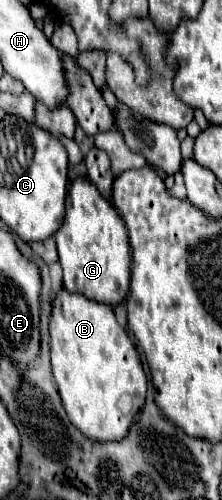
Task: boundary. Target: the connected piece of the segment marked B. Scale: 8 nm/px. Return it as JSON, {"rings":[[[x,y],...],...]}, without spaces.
{"rings":[[[62,290],[52,304],[50,318],[50,350],[52,350],[52,372],[62,396],[62,404],[68,412],[70,422],[90,440],[112,442],[122,440],[132,426],[132,420],[140,412],[146,400],[146,374],[136,352],[134,342],[130,340],[126,328],[116,322],[114,310],[102,302],[88,300],[80,294],[70,294]]]}

